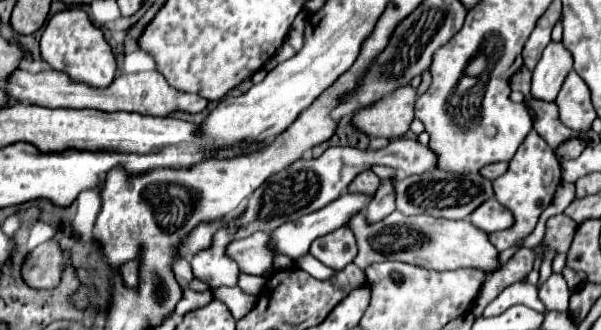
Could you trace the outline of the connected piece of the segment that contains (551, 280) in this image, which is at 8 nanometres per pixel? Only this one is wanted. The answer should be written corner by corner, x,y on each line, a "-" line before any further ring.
552,273
540,287
538,297
548,311
568,311
570,289
560,273

